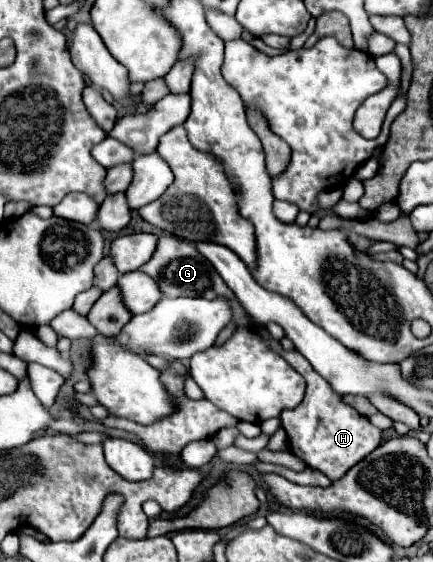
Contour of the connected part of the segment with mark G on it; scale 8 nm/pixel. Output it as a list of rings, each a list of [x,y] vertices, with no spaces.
[[[162,234],[160,240],[158,240],[154,256],[140,270],[144,274],[148,274],[158,284],[160,292],[166,298],[178,298],[178,296],[200,296],[200,298],[206,298],[206,300],[226,298],[226,300],[232,302],[232,306],[236,304],[232,300],[234,294],[230,292],[230,288],[226,288],[224,280],[218,276],[214,266],[196,250],[196,246],[192,246],[186,240],[178,240],[176,236]]]

